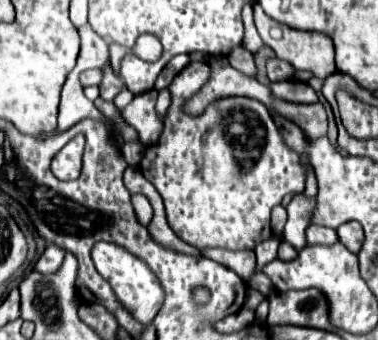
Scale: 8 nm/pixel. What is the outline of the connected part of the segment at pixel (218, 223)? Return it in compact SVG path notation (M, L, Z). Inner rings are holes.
M193 62L181 74L177 74L175 82L171 84L173 102L171 108L167 110L163 134L157 144L147 148L139 170L159 190L163 200L169 200L165 202L167 222L181 240L189 242L195 248L207 248L207 246L223 246L233 250L253 248L259 240L267 240L273 234L270 226L273 206L281 204L285 194L305 190L305 172L299 162L299 154L285 144L267 106L259 100L229 98L209 105L203 116L191 118L183 114L181 112L183 102L189 96L193 96L207 80L207 72L197 74L201 72L201 68L207 70L205 64Z

